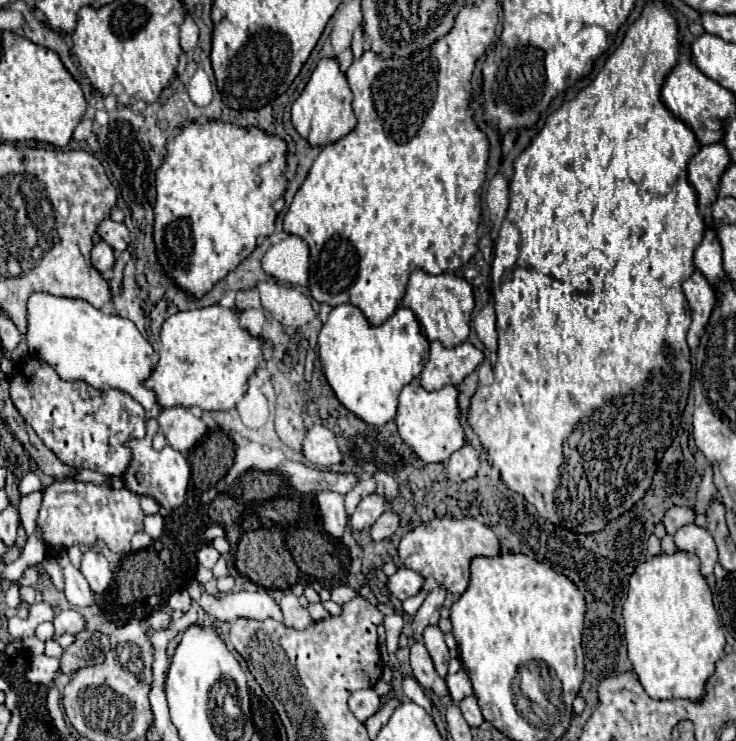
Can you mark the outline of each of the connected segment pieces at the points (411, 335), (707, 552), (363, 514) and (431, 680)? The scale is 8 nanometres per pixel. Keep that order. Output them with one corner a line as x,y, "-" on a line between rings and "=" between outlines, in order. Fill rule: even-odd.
352,304
332,308
328,322
318,334
318,354
324,376
338,402
372,426
384,426
396,418
400,390
424,368
428,340
422,336
412,310
400,306
384,324
370,326
=
688,524
680,528
674,534
674,544
680,552
690,552
700,558
700,572
704,576
712,574
714,564
718,562
718,552
716,552
716,544
712,536
704,528
696,524
=
378,494
366,496
358,504
356,512
348,518
350,530
366,530
366,528
370,528
384,510
386,510
386,500
382,496
378,496
=
414,642
410,646
410,664
412,664
414,678
420,682
422,688
434,690
436,696
446,696
448,694
446,682
444,682
444,678
440,678
436,674
434,664
432,664
432,660
428,656
428,650
424,648
422,642

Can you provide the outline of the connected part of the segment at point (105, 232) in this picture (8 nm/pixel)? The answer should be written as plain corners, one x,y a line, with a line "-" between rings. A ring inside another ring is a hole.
106,218
106,220
102,220
102,222
98,224
98,236
100,236
106,244
110,244
116,252
126,250
128,242
130,242
128,228
126,228
124,224
120,224
120,222
110,220
110,218

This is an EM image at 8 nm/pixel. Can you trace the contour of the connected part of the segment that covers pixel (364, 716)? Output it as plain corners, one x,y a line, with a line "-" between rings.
368,688
368,690
356,690
352,692
350,700
348,700
348,706
352,710
352,714
360,720
360,722
366,722
370,716
374,716
380,708
380,698
378,694

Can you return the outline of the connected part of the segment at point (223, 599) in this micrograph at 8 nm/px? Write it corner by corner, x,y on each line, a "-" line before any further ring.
242,590
224,596
212,596
208,592
202,592
198,606
220,622
234,622
238,618
250,618
250,620
276,618
278,622
282,622
282,612
278,604
268,594
260,592

